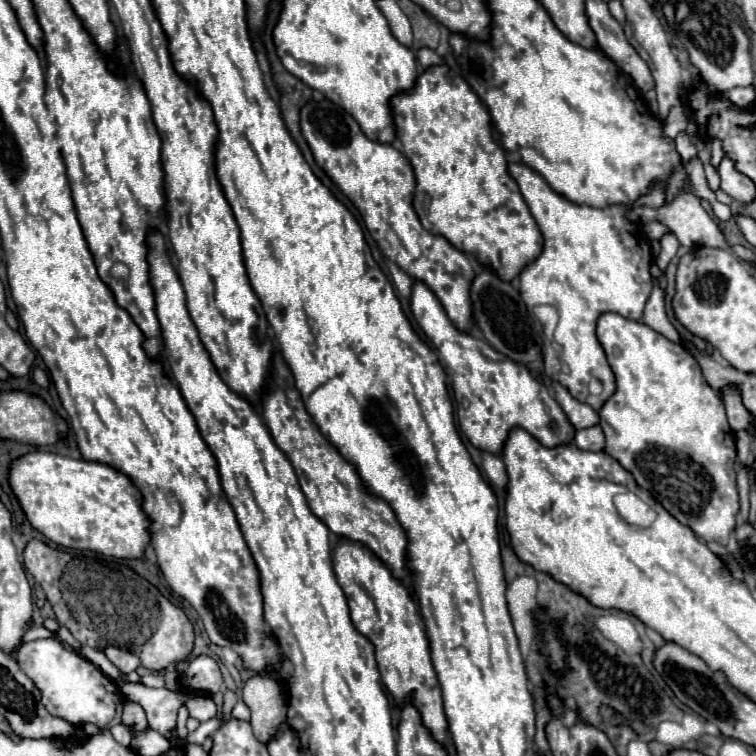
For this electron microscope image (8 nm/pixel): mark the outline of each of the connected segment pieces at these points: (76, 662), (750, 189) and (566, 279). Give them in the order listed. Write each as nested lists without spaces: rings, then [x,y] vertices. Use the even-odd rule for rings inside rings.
[[[53,638],[27,642],[19,650],[17,664],[41,690],[41,702],[53,716],[59,716],[71,722],[73,726],[93,722],[99,728],[103,728],[113,720],[115,704],[121,700],[121,692],[117,690],[117,684],[109,680],[101,670],[97,670],[83,656],[67,652],[61,646],[61,642]]]
[[[723,156],[721,166],[719,166],[719,176],[721,176],[721,190],[727,192],[731,198],[739,200],[741,204],[747,204],[753,200],[753,196],[755,196],[753,182],[747,176],[739,174],[733,168],[733,162],[725,156]]]
[[[509,164],[507,168],[543,234],[541,254],[519,274],[521,298],[531,308],[541,304],[557,308],[559,324],[555,340],[563,346],[561,360],[569,366],[569,374],[565,378],[567,390],[579,402],[599,410],[615,392],[615,376],[595,336],[595,324],[603,312],[617,312],[631,320],[639,320],[643,316],[643,306],[653,288],[653,280],[649,276],[653,256],[651,246],[641,232],[641,226],[625,216],[623,206],[579,206],[555,194],[549,184],[525,164]],[[591,378],[599,378],[603,382],[603,392],[599,396],[591,396],[587,392]]]

